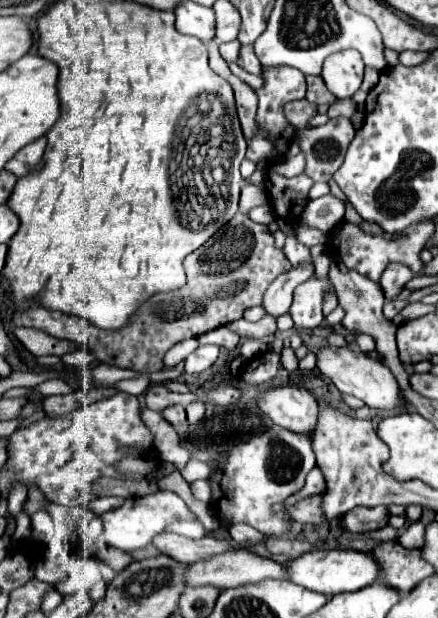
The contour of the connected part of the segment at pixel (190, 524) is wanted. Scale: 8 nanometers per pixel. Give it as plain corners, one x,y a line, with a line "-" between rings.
175,521
175,525
171,525
167,531
173,531
189,539
201,539
207,533
199,521

